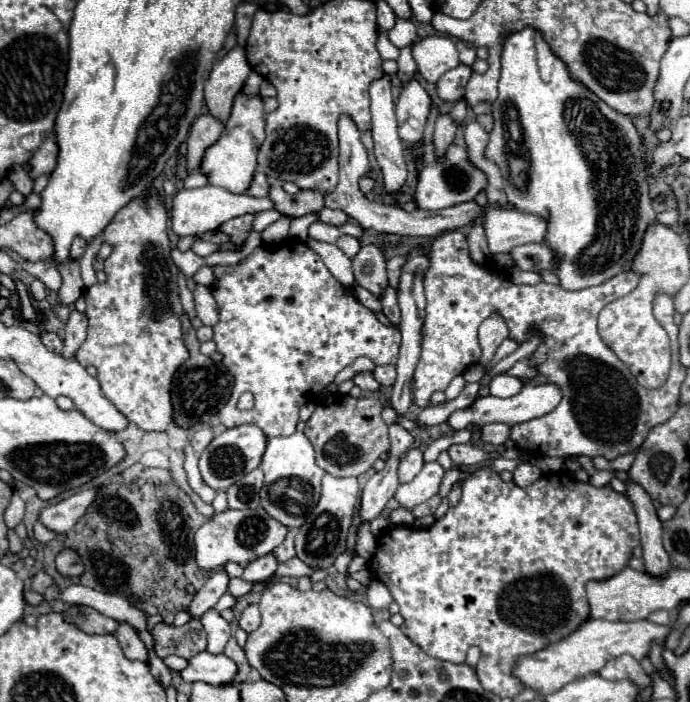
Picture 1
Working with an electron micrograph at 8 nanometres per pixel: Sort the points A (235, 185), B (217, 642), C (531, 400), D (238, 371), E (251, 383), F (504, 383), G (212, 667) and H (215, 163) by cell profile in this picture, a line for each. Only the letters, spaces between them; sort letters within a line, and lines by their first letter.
A H
B
C
D E
F
G

